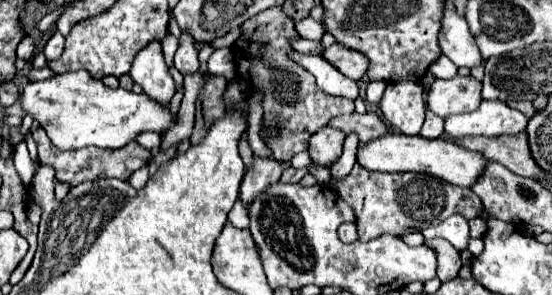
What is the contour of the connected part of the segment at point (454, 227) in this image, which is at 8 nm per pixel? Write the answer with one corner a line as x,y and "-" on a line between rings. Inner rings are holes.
453,214
447,220
443,220
439,226
427,228
423,232
423,236
425,238
445,238
457,250
465,250
467,240
469,240
469,226
467,226
467,220
461,214

